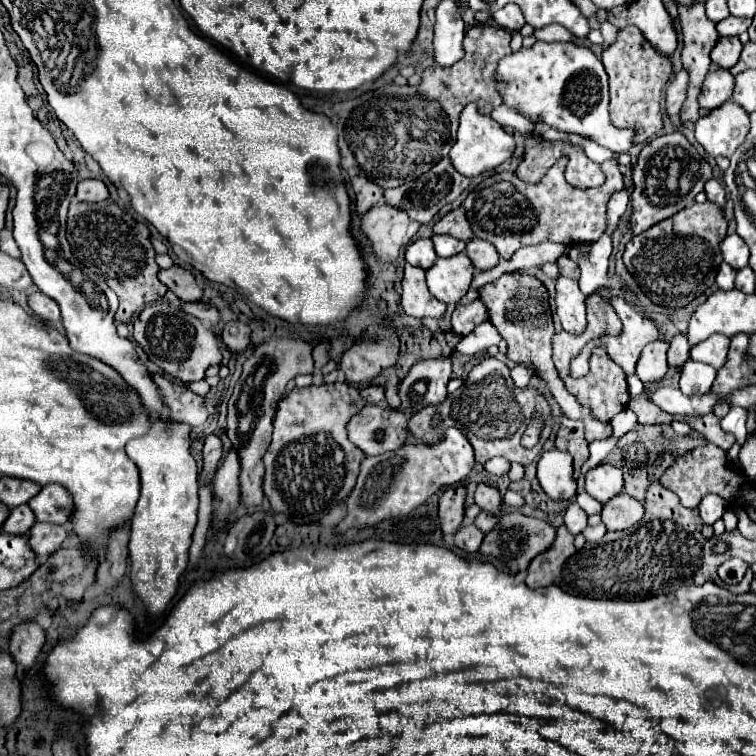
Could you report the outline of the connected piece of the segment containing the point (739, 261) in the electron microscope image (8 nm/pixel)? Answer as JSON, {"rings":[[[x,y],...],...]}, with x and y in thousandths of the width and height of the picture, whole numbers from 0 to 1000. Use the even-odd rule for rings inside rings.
{"rings":[[[974,308],[963,311],[955,321],[952,321],[952,329],[955,329],[955,337],[958,337],[958,345],[971,353],[971,356],[981,356],[989,351],[989,340],[992,340],[992,332],[989,332],[989,324],[984,321],[981,313],[976,313]]]}

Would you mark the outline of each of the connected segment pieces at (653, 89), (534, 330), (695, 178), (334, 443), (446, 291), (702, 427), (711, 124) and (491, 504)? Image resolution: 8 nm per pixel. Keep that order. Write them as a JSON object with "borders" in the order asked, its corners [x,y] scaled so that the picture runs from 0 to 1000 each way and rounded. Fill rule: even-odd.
{"borders":[[[[841,36],[817,41],[817,54],[799,65],[796,83],[807,104],[807,160],[812,168],[841,168],[841,189],[854,189],[878,168],[876,120],[886,104],[889,83],[870,73]]],[[[680,358],[680,361],[667,361],[661,369],[635,380],[632,388],[648,411],[651,430],[659,435],[664,448],[672,454],[672,467],[669,467],[672,475],[680,478],[683,483],[693,483],[693,485],[704,488],[706,491],[704,496],[712,496],[714,501],[722,504],[728,520],[743,538],[743,546],[754,554],[772,557],[778,583],[802,581],[810,573],[810,562],[783,554],[780,544],[775,538],[770,538],[759,525],[754,525],[754,520],[749,517],[749,512],[741,504],[734,488],[730,478],[730,454],[728,454],[730,443],[733,443],[733,430],[730,430],[730,414],[728,414],[728,403],[725,403],[725,385],[717,377],[717,372],[712,372],[706,364],[701,364],[696,358]]],[[[892,173],[884,181],[868,181],[860,187],[844,205],[844,216],[836,221],[839,253],[833,258],[836,284],[831,290],[831,300],[836,311],[844,311],[862,298],[884,290],[905,274],[918,269],[918,261],[931,253],[931,242],[942,237],[942,221],[934,210],[923,205],[923,200],[910,189],[910,184]]],[[[455,504],[442,509],[429,507],[423,512],[413,509],[402,515],[389,512],[381,525],[368,530],[362,546],[360,586],[347,604],[352,620],[347,631],[347,647],[362,679],[376,681],[384,689],[407,692],[407,687],[415,687],[418,692],[442,668],[458,663],[460,652],[471,642],[476,612],[484,604],[460,581],[458,562],[463,552],[468,552],[479,538],[481,528],[476,525],[474,515]]],[[[614,332],[593,343],[579,340],[577,348],[563,361],[569,388],[579,398],[590,403],[601,403],[619,388],[624,361],[627,353],[622,351],[622,343],[616,340]]],[[[942,546],[939,549],[931,549],[931,552],[897,552],[897,554],[907,557],[918,570],[929,573],[939,586],[950,589],[958,597],[963,597],[971,589],[971,575],[955,570],[952,554],[944,552]]],[[[960,134],[921,160],[921,187],[942,208],[966,208],[992,171],[989,149],[971,134]]],[[[635,639],[632,647],[630,647],[630,652],[627,652],[627,663],[630,663],[632,671],[638,671],[638,676],[653,679],[661,687],[661,692],[667,692],[669,681],[659,681],[661,671],[664,671],[664,655],[661,655],[661,649],[656,644]]]]}

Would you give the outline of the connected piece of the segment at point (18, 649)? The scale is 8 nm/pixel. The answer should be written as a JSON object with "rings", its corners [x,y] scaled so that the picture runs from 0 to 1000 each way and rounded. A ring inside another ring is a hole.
{"rings":[[[34,821],[19,832],[11,861],[21,877],[26,877],[32,885],[40,885],[40,882],[45,882],[48,869],[56,861],[58,845],[61,845],[61,840],[58,840],[56,829],[48,821]]]}

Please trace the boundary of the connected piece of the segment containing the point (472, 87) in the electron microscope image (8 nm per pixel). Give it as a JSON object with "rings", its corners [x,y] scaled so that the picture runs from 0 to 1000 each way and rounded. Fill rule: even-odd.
{"rings":[[[630,30],[616,41],[614,65],[616,75],[603,86],[571,86],[561,91],[553,115],[516,110],[500,120],[458,134],[405,128],[402,139],[431,152],[444,168],[452,224],[463,231],[484,234],[505,250],[534,245],[569,226],[593,205],[603,187],[608,147],[619,136],[630,136],[638,152],[648,152],[651,144],[664,136],[664,128],[656,120],[653,94],[659,81],[677,67],[675,44],[659,33]]]}

